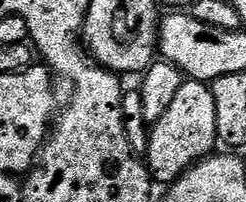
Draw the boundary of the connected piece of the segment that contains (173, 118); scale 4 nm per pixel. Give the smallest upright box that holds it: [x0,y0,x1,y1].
[146,80,217,184]

